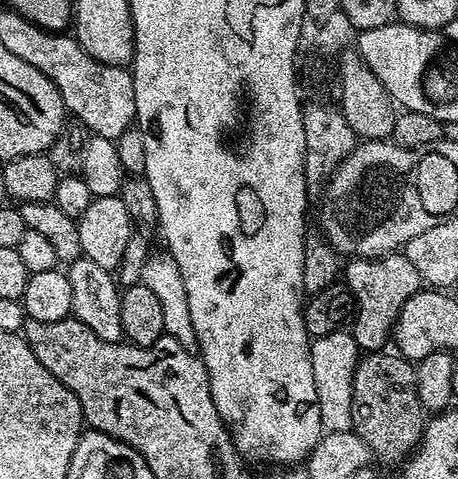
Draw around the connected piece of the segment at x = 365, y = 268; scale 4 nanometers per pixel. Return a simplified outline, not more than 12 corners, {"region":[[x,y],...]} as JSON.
{"region":[[404,253],[350,258],[351,334],[382,350],[423,284]]}

